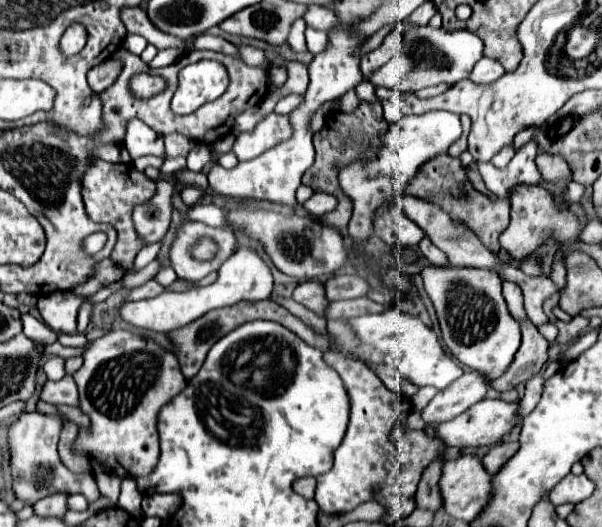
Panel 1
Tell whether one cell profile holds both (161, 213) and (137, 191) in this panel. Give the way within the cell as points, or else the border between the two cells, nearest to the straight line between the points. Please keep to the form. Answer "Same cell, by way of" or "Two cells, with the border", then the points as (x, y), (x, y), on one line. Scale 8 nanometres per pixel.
Two cells, with the border (146, 245), (136, 231), (132, 213), (137, 206), (146, 204), (156, 194), (156, 181)

